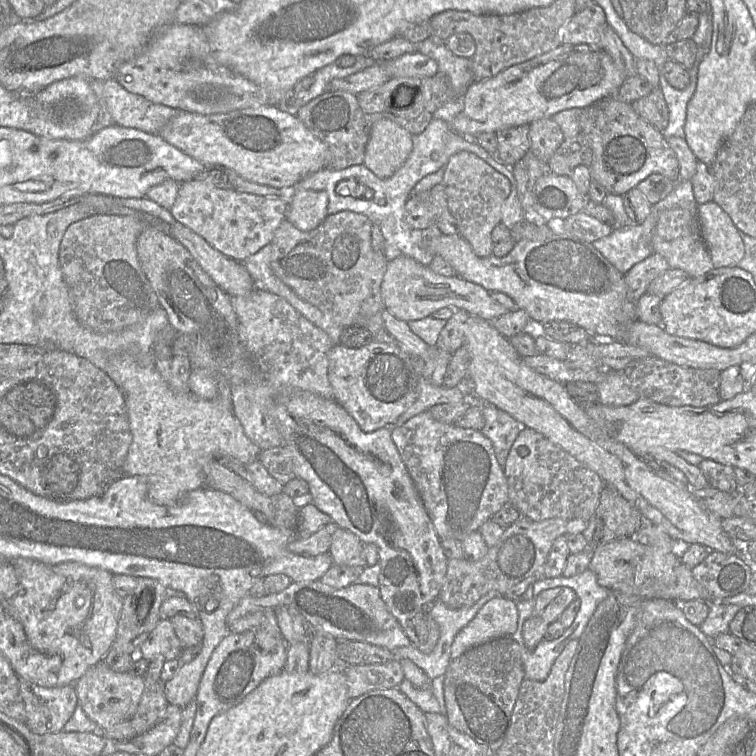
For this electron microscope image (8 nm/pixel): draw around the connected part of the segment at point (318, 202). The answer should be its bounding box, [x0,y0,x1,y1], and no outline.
[286,184,328,232]

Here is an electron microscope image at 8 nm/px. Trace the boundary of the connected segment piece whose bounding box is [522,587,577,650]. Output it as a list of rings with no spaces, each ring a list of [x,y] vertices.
[[[556,587],[542,591],[535,599],[531,616],[525,621],[522,636],[525,646],[532,650],[544,639],[550,624],[576,600],[576,593],[569,587]]]

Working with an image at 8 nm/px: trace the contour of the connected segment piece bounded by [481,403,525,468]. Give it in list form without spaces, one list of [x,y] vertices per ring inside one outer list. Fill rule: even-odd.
[[[483,403],[482,414],[485,424],[481,432],[492,442],[497,461],[504,468],[514,441],[525,427],[508,413],[488,403]]]

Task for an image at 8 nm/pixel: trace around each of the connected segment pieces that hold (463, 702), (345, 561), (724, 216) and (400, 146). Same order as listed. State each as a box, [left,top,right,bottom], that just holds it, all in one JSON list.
[[444,637,525,751],[329,528,367,568],[697,202,744,267],[363,118,412,177]]

